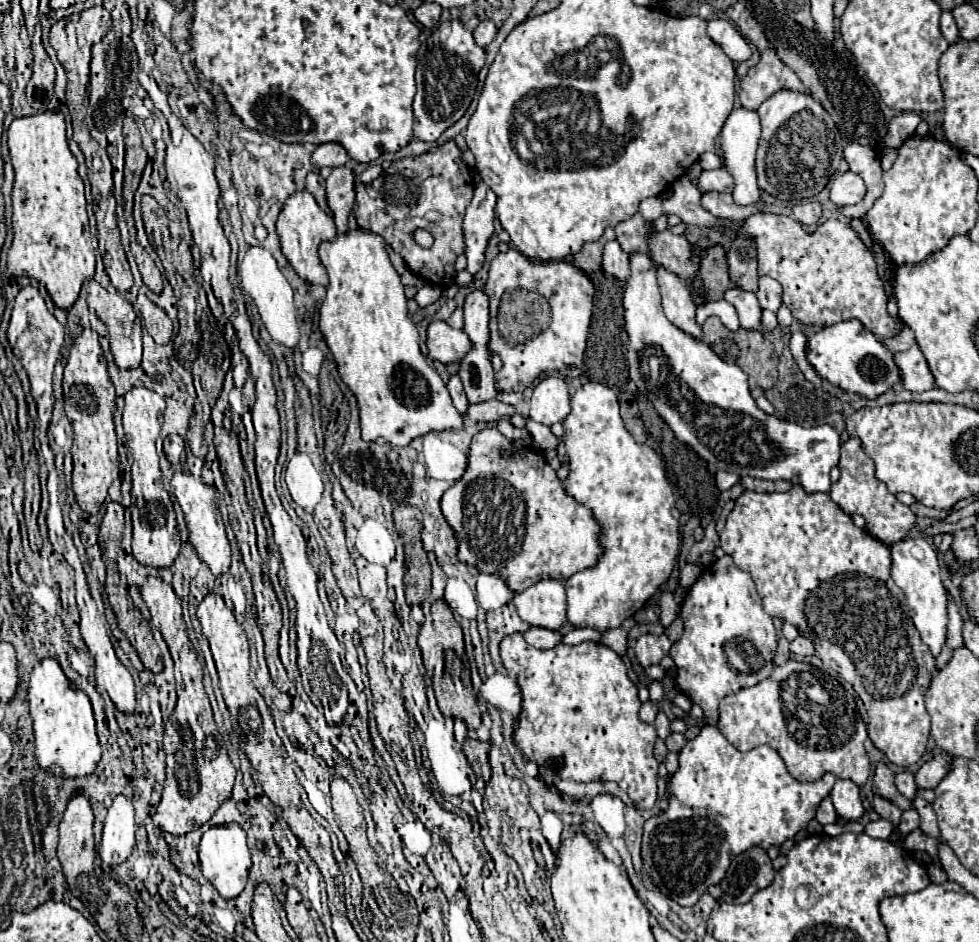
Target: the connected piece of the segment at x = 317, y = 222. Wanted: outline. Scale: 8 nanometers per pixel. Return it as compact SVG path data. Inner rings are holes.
M296 190L294 194L290 194L286 198L286 202L280 210L278 222L276 222L276 234L280 238L282 254L288 258L288 262L298 272L298 276L310 284L326 286L328 276L326 276L326 270L318 258L318 246L320 246L320 242L334 238L336 226L334 226L334 220L326 212L320 210L320 206L316 204L314 196L308 190Z

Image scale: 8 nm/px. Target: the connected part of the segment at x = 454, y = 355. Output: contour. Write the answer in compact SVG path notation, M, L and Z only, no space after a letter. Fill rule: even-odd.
M432 322L428 326L428 354L442 364L460 364L470 350L470 338L446 322Z

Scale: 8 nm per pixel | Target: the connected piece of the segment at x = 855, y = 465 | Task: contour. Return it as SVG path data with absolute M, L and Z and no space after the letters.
M850 438L842 444L842 456L838 462L840 468L840 480L832 484L830 498L846 512L846 514L860 514L866 520L866 530L876 536L880 542L886 546L892 546L900 540L906 540L910 536L910 530L918 526L918 516L916 512L898 502L894 494L886 490L886 484L878 484L876 480L876 470L872 458L864 452L860 438Z

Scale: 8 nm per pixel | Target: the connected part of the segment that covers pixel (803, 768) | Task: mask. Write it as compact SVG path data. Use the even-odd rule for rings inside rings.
M788 660L784 666L776 666L772 674L756 686L722 698L718 730L740 752L748 752L758 744L770 744L784 758L790 774L800 782L818 780L818 776L830 772L862 788L872 772L864 750L868 732L862 718L856 716L852 688L846 690L840 678L812 664ZM836 704L840 704L840 708ZM842 710L844 714L836 716Z

